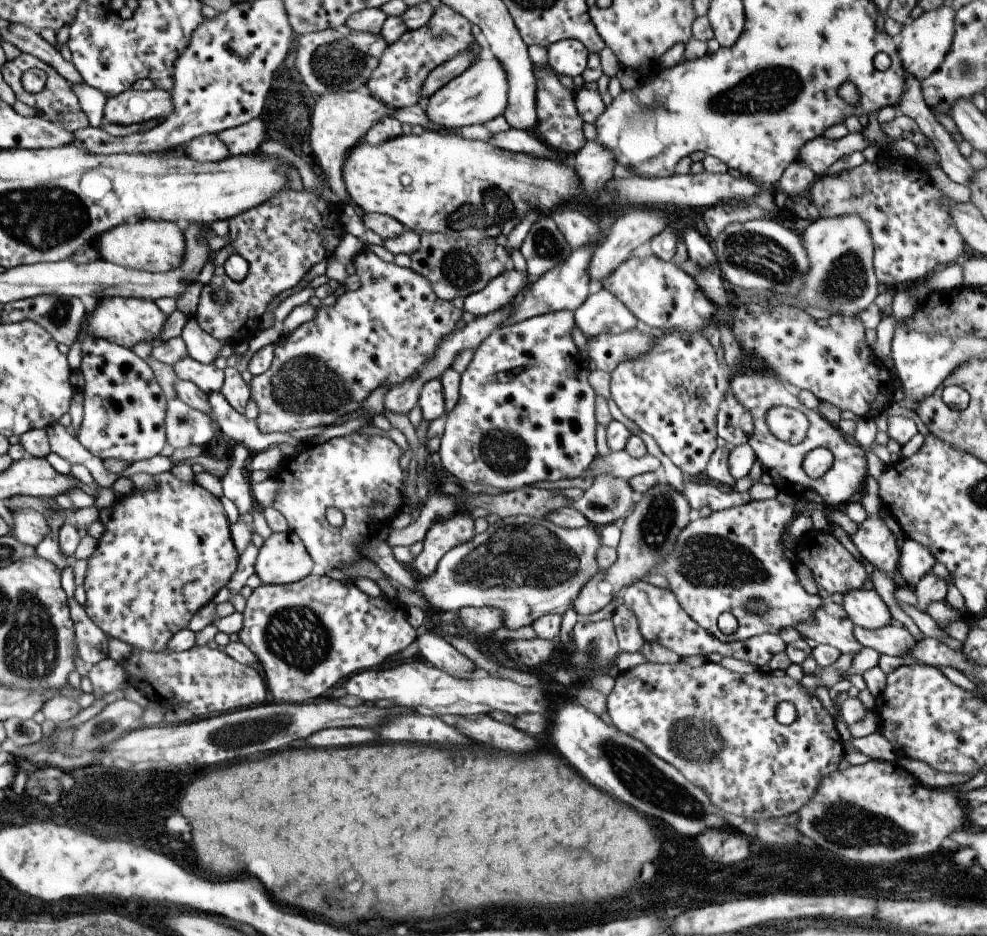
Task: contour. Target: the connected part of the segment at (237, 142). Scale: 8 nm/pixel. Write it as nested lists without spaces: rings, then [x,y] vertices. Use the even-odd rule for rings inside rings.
[[[252,119],[246,124],[223,130],[218,138],[229,148],[230,155],[253,154],[260,150],[260,146],[269,138],[266,126],[261,120]]]

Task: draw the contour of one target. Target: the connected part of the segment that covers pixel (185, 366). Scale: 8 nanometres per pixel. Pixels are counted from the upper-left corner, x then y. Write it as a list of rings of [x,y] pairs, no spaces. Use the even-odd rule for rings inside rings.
[[[192,357],[178,360],[176,364],[172,365],[172,368],[174,368],[178,379],[193,382],[202,392],[208,395],[212,392],[220,392],[220,388],[224,386],[226,380],[224,370],[213,364],[198,362]]]

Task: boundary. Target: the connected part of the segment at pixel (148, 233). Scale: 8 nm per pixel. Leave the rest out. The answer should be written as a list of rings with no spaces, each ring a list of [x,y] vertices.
[[[133,220],[99,234],[96,240],[100,258],[106,262],[151,273],[165,273],[179,269],[186,252],[184,234],[172,221]]]

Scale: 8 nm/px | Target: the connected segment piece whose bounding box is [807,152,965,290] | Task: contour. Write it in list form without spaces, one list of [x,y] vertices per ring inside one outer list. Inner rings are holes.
[[[881,152],[874,161],[864,161],[861,166],[852,170],[844,170],[840,174],[826,174],[818,177],[808,190],[810,203],[818,209],[819,216],[838,218],[839,216],[858,216],[866,221],[874,243],[873,267],[881,284],[896,290],[900,284],[915,284],[922,282],[938,266],[948,266],[961,261],[964,252],[964,238],[958,228],[952,224],[950,208],[956,204],[952,198],[945,196],[929,181],[928,169],[918,164],[915,158],[894,156]]]

